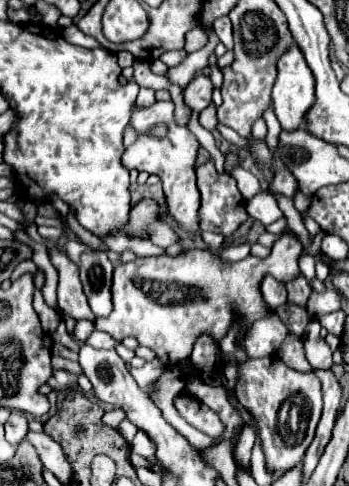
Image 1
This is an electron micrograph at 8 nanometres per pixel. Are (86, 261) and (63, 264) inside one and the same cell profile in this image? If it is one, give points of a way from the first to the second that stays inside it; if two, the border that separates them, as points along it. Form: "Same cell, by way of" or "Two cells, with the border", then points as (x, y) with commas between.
Two cells, with the border (67, 254), (79, 268), (79, 277), (83, 291), (85, 292), (89, 307), (96, 318)

